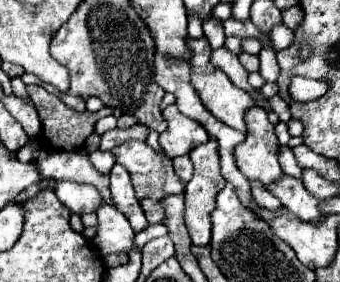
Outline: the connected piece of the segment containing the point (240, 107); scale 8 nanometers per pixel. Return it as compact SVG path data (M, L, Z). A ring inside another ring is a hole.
M202 37L202 39L188 39L188 49L192 51L192 59L190 59L190 67L192 67L192 87L196 89L196 93L200 95L204 107L216 117L220 119L222 123L226 123L228 127L240 131L240 133L246 133L246 123L244 123L244 115L248 109L252 109L256 103L254 99L238 89L228 77L224 71L216 69L212 63L210 63L210 45L208 41Z

